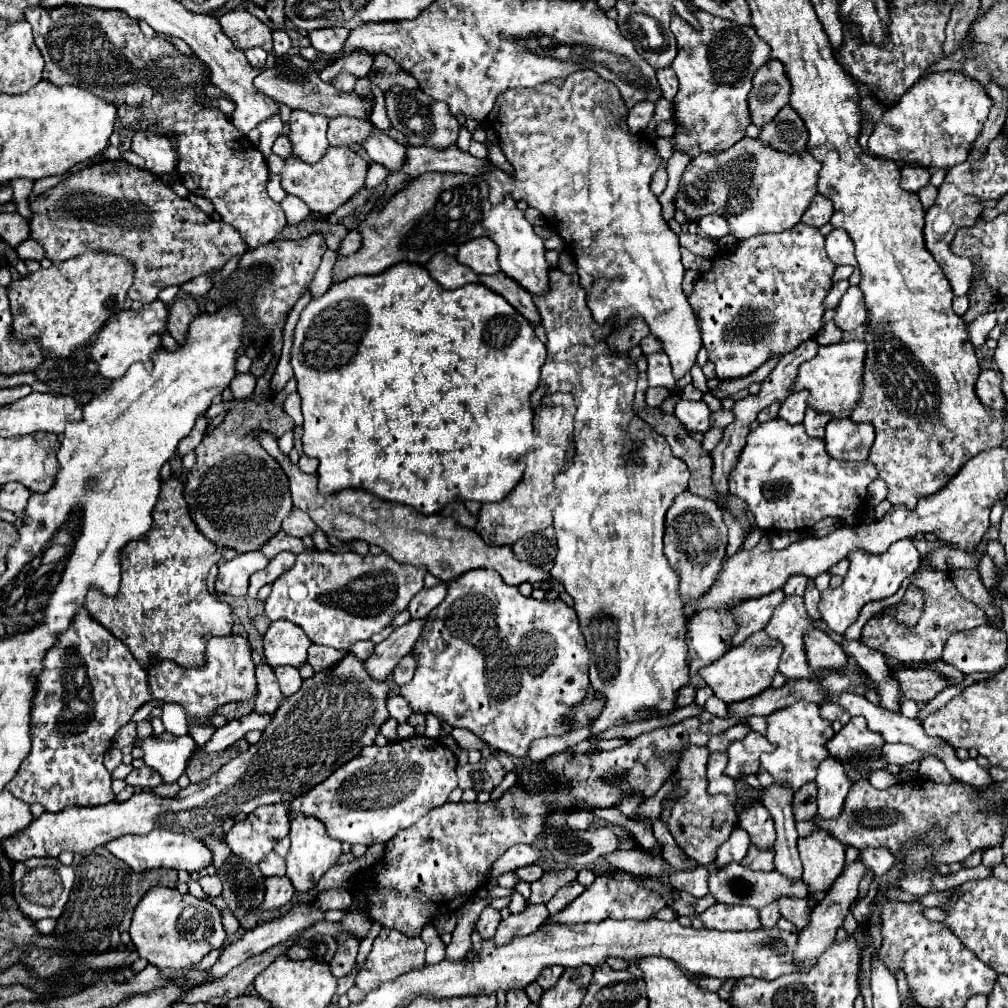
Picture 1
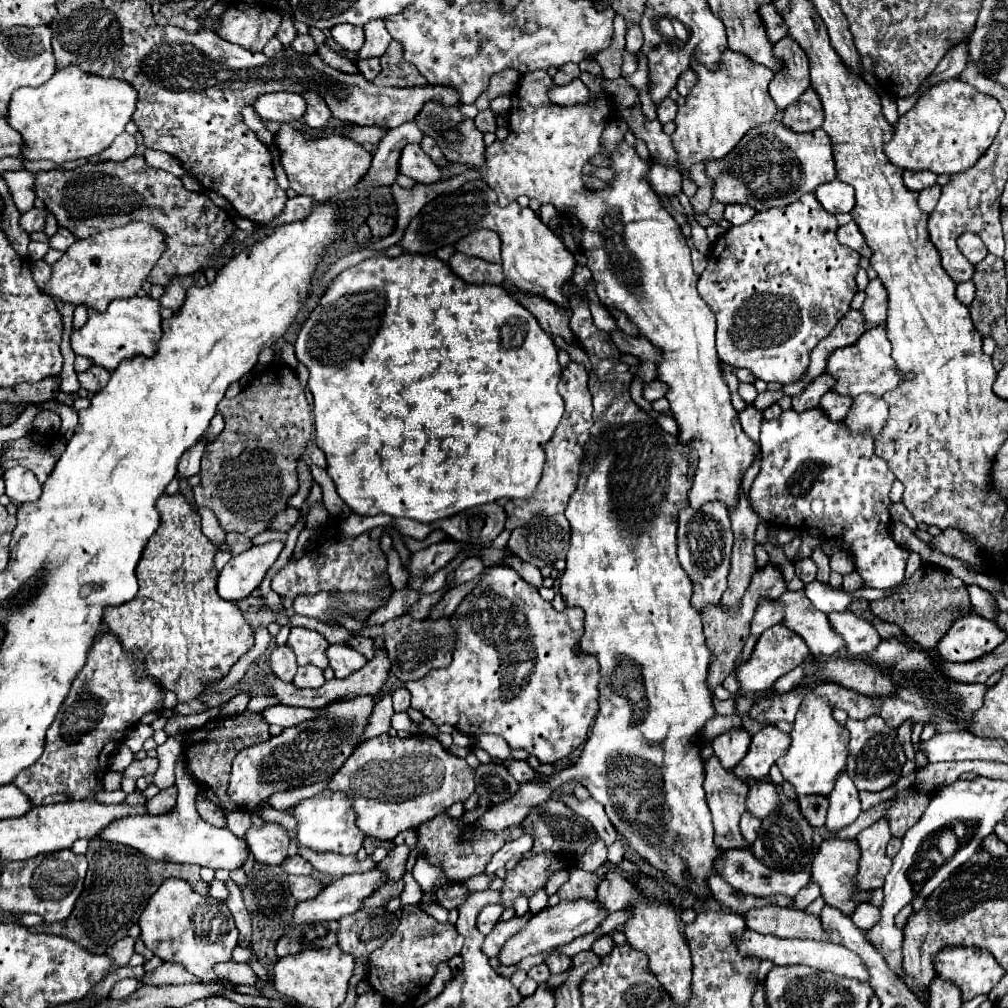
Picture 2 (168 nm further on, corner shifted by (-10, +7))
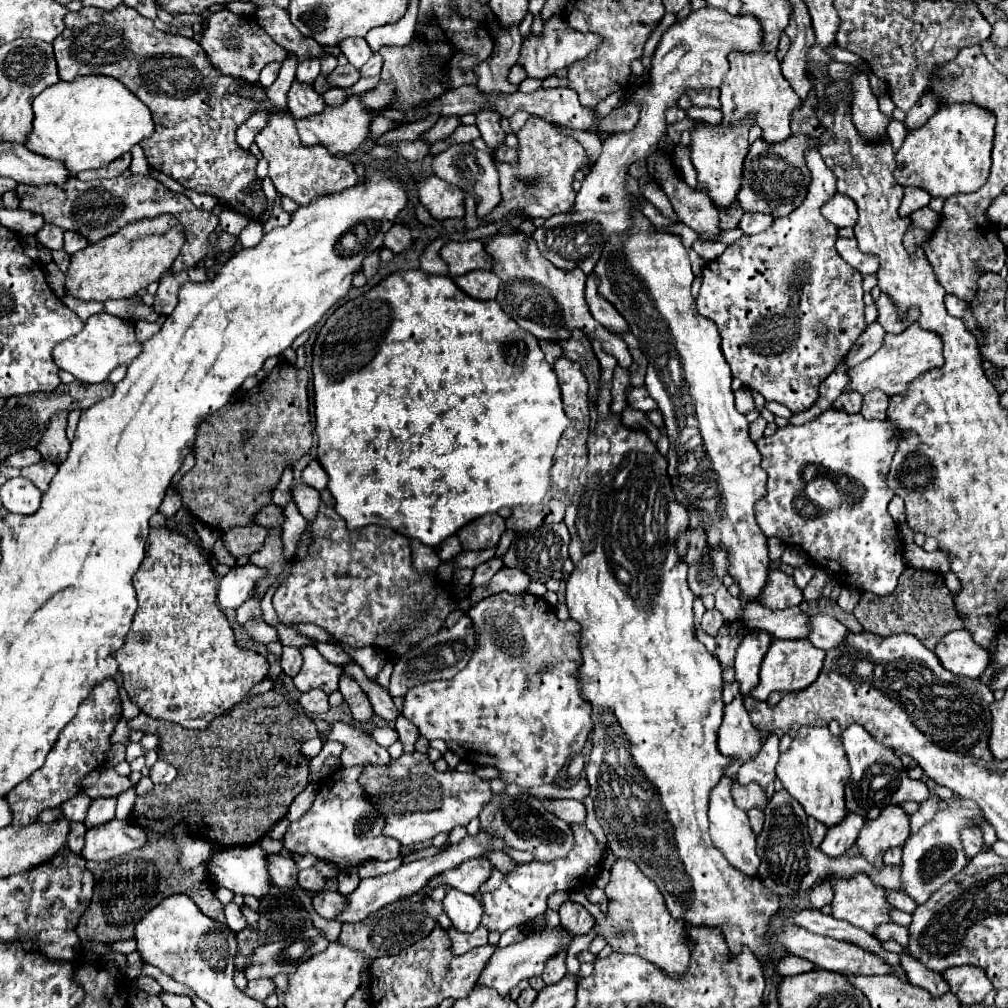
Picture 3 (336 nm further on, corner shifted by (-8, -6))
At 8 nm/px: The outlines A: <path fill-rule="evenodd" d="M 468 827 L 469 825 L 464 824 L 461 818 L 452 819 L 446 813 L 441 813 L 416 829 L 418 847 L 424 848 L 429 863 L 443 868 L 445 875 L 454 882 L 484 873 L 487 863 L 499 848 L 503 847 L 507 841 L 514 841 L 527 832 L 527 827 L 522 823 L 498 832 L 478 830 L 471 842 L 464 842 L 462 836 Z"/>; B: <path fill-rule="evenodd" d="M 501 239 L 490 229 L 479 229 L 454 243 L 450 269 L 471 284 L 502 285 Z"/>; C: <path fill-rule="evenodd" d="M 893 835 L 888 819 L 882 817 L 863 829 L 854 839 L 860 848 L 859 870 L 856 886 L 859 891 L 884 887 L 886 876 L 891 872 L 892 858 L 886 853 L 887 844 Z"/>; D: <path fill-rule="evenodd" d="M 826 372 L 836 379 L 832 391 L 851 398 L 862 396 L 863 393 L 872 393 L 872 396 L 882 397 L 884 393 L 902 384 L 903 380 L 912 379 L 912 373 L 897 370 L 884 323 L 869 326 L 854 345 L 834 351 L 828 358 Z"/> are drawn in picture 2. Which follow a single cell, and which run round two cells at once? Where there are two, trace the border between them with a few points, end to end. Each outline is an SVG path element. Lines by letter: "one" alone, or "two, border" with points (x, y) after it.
A: one
B: two, border (456, 252), (462, 252), (468, 256), (477, 256), (499, 264)
C: one
D: one

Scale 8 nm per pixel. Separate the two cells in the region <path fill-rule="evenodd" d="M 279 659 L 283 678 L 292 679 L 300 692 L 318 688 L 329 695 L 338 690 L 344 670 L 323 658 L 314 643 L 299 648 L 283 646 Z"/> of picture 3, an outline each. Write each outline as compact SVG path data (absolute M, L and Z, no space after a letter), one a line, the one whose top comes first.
M314 643L298 648L302 656L301 671L292 678L295 687L300 692L318 688L331 694L338 690L339 678L344 670L323 658Z
M283 646L279 659L283 678L292 679L301 671L302 656L298 648Z

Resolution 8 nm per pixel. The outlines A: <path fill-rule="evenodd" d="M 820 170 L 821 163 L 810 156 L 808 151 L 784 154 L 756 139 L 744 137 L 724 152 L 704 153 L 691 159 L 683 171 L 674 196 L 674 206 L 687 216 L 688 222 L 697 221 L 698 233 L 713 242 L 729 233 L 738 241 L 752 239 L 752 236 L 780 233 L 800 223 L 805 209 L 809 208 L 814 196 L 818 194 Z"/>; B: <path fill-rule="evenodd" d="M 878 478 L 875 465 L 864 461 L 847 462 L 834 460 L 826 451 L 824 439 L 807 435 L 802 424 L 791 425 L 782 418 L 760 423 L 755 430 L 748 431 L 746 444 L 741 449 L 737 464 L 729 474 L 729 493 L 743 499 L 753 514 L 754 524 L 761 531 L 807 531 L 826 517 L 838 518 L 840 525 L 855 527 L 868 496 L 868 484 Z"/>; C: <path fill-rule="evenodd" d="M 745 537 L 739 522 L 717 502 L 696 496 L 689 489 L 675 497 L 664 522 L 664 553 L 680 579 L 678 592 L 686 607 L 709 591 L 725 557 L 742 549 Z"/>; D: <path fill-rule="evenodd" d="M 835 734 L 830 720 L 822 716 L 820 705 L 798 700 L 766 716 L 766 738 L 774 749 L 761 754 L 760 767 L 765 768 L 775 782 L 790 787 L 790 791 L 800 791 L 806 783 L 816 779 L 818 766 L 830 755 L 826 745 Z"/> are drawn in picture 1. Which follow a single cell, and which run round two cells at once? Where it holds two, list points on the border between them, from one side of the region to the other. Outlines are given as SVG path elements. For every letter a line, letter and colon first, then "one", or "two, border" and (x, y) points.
A: two, border (697, 221), (708, 213), (716, 213), (725, 220), (730, 232)
B: one
C: two, border (721, 506), (723, 521), (727, 529), (726, 556)
D: one

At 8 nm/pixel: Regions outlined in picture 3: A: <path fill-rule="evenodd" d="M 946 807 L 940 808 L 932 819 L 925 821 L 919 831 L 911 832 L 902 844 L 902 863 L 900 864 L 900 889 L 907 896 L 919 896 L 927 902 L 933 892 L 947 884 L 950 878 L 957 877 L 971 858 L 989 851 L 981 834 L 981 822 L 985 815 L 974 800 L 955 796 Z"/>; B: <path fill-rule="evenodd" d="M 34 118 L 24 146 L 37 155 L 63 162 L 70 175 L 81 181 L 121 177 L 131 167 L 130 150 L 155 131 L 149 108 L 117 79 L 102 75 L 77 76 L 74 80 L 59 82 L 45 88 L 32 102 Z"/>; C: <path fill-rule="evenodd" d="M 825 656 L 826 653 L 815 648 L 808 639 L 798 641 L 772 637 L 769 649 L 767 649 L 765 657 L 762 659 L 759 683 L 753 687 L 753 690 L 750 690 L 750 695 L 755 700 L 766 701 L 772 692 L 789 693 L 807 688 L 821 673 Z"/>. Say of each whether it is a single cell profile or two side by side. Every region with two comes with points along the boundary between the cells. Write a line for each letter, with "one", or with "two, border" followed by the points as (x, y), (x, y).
A: two, border (979, 829), (968, 828), (960, 837), (964, 853), (969, 859)
B: two, border (129, 152), (122, 153), (106, 165), (102, 165), (99, 168), (83, 169), (76, 175)
C: one

